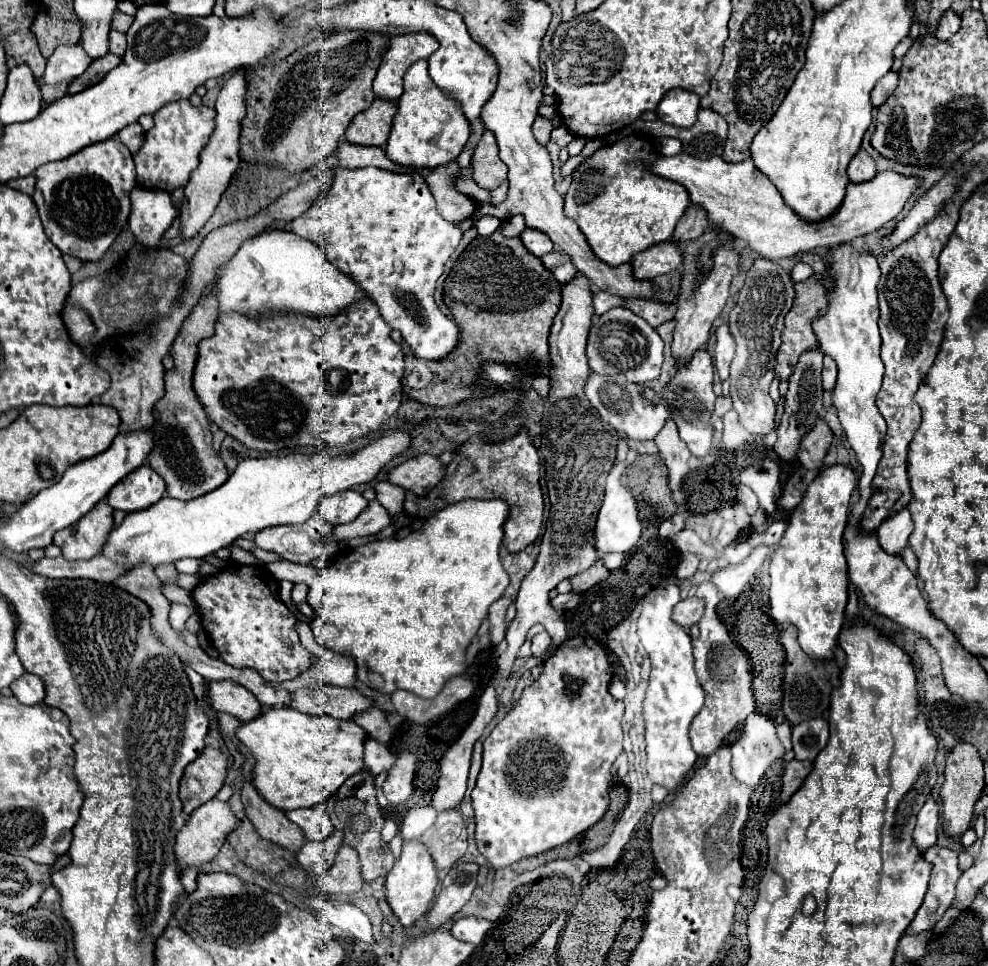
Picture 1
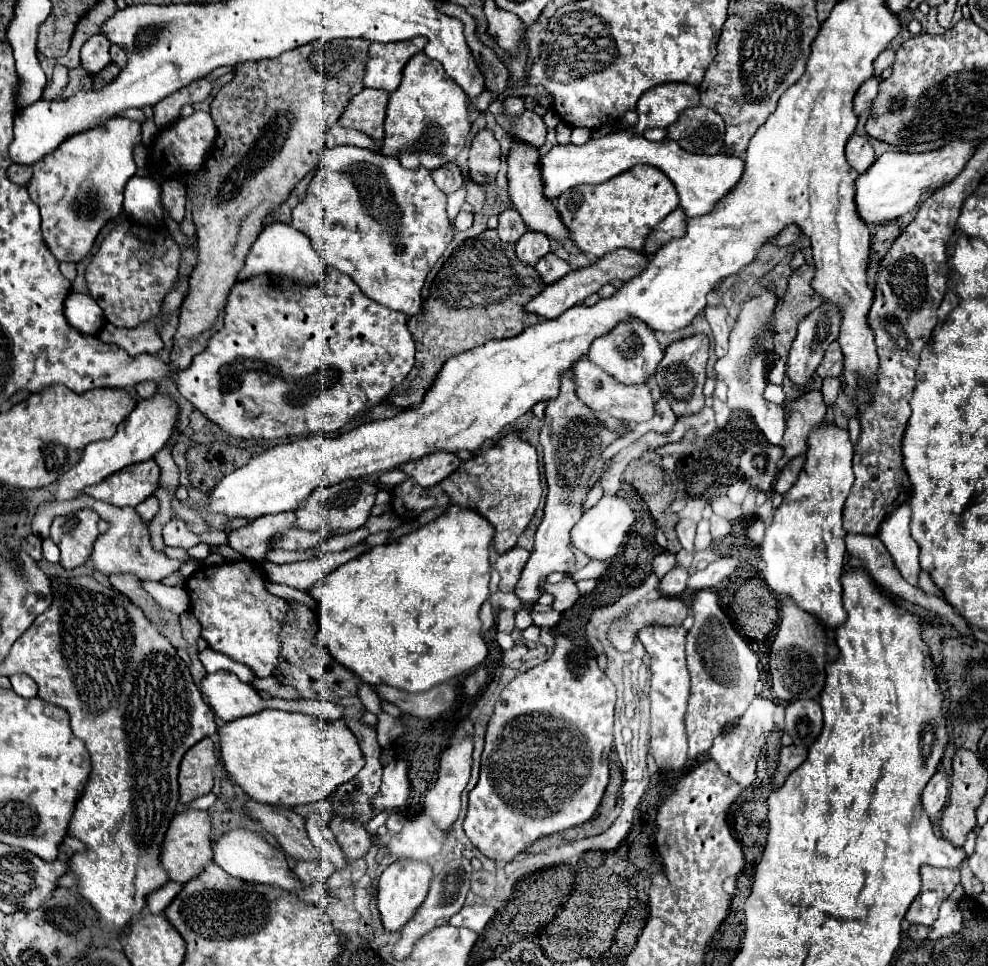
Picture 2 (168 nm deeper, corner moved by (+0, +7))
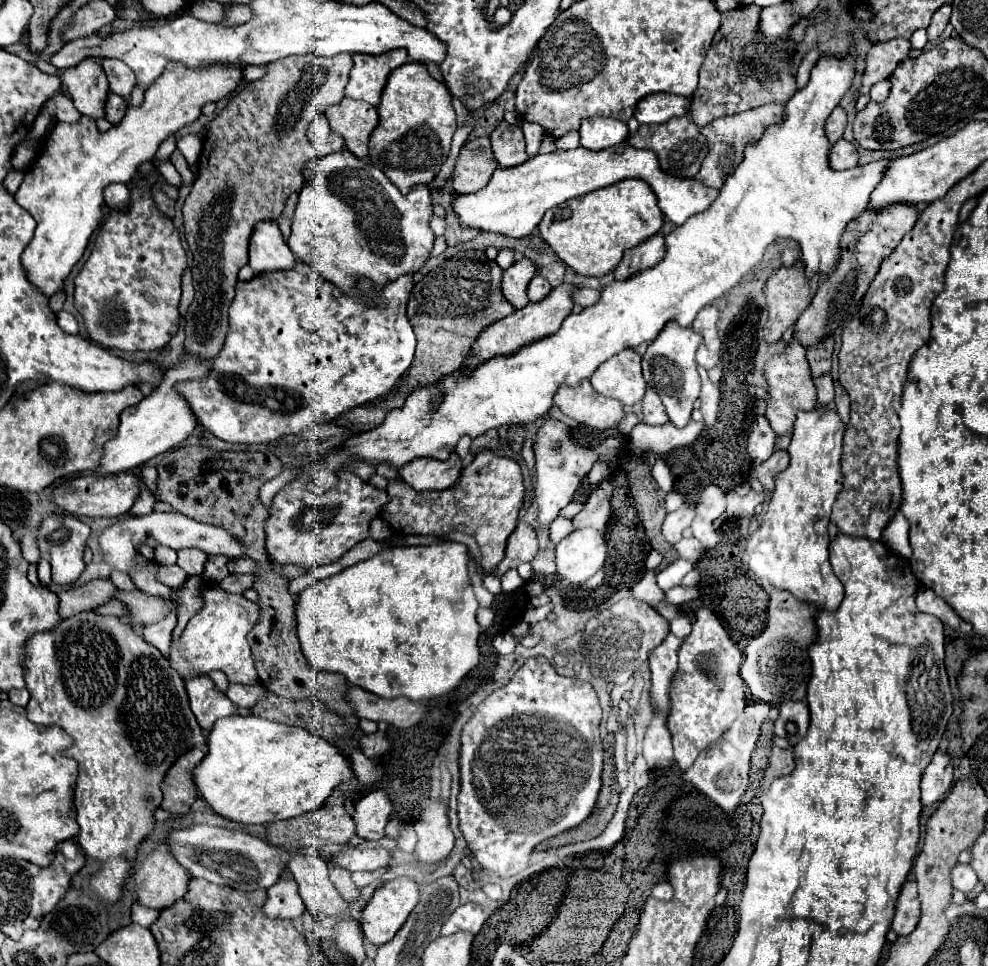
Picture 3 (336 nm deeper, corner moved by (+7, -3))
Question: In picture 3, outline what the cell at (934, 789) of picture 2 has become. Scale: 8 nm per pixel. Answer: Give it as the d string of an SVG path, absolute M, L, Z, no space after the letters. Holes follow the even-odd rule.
M936 753L932 763L922 773L922 805L934 805L948 793L952 785L952 759L950 755Z

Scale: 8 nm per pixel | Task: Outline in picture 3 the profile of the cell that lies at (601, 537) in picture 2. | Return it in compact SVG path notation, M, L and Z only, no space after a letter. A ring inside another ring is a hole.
M580 529L572 531L556 545L558 573L580 585L596 571L600 571L608 557L608 543L604 531Z

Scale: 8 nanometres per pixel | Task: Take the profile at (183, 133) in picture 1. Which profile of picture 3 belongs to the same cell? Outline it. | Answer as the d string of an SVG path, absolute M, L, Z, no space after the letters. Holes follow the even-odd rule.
M184 135L182 139L178 139L178 149L184 155L184 159L188 161L188 165L196 165L198 163L198 155L202 149L202 137L200 135Z

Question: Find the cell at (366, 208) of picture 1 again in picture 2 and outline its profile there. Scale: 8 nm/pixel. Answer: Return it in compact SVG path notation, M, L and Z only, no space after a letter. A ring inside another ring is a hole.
M353 145L323 149L321 163L323 167L309 183L305 199L293 209L293 227L311 239L325 265L349 275L367 297L409 317L419 313L423 307L423 281L431 265L435 265L435 261L443 255L453 237L445 193L433 183L427 169L405 169L395 157L385 157L373 153L371 149Z

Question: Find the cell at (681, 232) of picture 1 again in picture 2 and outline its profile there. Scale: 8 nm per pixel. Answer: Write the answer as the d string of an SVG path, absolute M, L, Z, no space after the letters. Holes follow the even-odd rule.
M675 209L671 215L667 215L659 225L655 225L655 229L649 233L643 253L647 257L651 257L657 249L661 249L667 241L671 239L679 239L685 233L685 219L683 217L683 209Z

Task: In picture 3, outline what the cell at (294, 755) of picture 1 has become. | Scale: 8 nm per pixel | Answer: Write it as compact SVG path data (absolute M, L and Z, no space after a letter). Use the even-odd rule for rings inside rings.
M232 715L216 721L212 733L208 735L208 755L194 769L194 783L210 807L222 817L244 825L272 823L312 813L324 805L338 785L352 781L352 777L352 763L330 741L316 737L310 731L288 727L256 715Z

